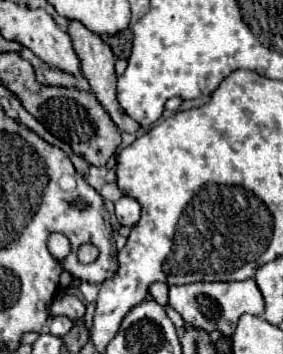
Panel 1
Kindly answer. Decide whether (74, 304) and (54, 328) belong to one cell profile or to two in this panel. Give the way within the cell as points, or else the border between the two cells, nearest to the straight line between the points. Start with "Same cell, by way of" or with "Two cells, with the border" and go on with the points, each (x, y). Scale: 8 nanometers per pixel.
Two cells, with the border (50, 318), (64, 316), (68, 317), (68, 319), (71, 319), (73, 322), (75, 322)

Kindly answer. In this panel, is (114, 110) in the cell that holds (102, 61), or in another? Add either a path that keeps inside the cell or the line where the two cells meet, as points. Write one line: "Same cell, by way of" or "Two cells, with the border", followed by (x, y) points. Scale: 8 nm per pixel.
Same cell, by way of (100, 86)

